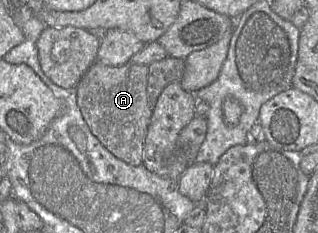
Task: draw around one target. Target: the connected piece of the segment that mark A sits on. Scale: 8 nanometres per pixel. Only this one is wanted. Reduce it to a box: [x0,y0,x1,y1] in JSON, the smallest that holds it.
[76,61,152,166]

